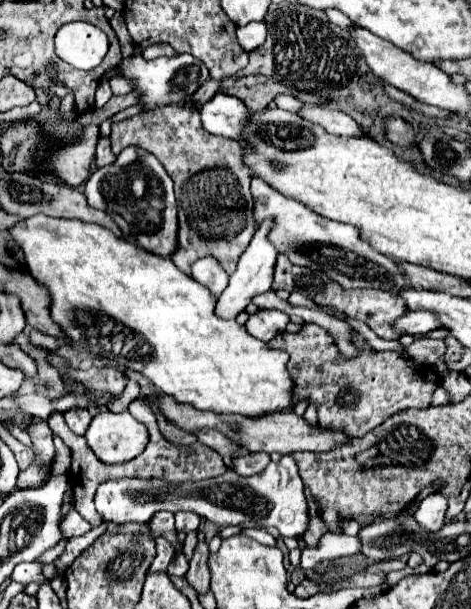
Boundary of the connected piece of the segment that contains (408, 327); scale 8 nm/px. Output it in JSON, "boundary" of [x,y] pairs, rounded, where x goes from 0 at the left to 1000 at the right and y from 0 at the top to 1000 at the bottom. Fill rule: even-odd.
{"boundary":[[[866,511],[849,524],[837,527],[837,544],[854,550],[892,550],[909,547],[913,540],[930,540],[930,521],[913,511],[896,511],[896,521],[887,521],[887,511]]]}

